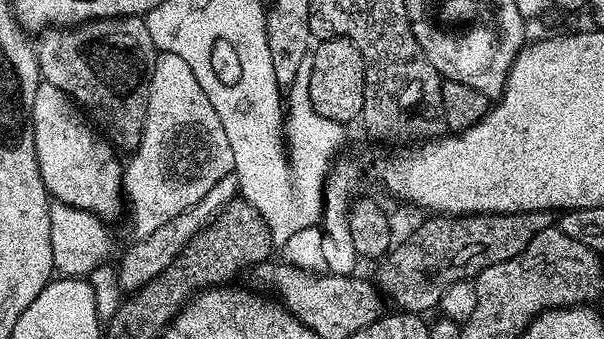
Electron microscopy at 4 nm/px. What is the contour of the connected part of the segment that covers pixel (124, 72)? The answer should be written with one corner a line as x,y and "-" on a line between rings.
115,16
90,20
86,24
72,27
57,26
45,31
39,40
35,50
43,83
58,86
58,90
72,97
117,149
137,148
140,139
144,137
144,123
148,117
150,102
150,82
154,78
154,66
158,55
154,38
150,38
150,30
144,19
138,16

